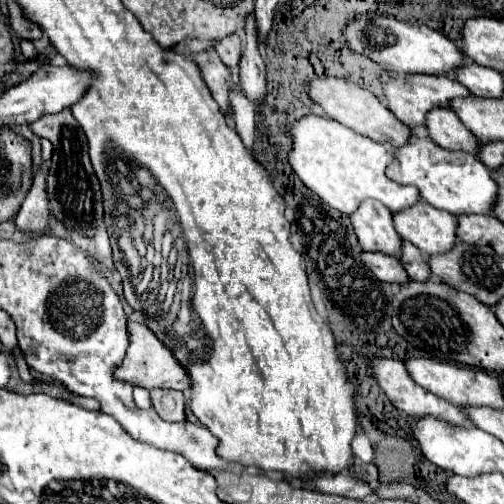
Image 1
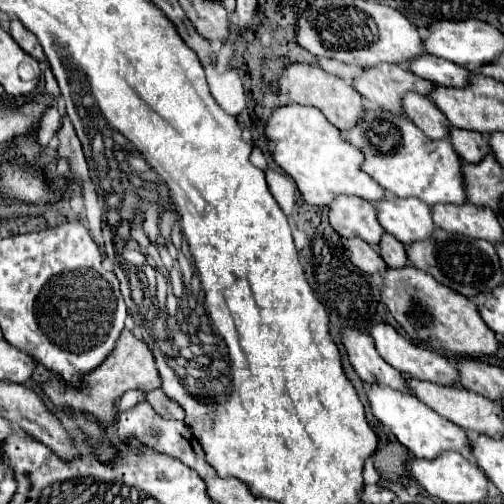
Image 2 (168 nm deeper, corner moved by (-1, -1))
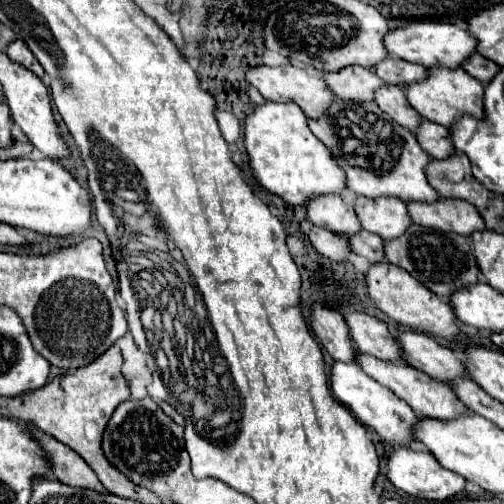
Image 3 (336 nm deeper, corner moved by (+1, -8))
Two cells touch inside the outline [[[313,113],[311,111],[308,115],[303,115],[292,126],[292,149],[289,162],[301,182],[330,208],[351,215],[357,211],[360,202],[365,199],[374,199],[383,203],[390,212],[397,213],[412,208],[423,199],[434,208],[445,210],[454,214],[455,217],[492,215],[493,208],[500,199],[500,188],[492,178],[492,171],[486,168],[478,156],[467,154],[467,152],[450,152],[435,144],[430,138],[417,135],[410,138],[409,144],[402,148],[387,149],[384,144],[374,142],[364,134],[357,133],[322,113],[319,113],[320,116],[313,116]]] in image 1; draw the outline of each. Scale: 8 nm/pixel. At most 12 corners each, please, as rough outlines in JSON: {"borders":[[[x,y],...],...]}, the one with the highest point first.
{"borders":[[[322,113],[292,126],[289,162],[323,203],[392,213],[422,200],[388,178],[394,150]],[[413,136],[388,178],[461,215],[492,215],[500,188],[482,160]]]}

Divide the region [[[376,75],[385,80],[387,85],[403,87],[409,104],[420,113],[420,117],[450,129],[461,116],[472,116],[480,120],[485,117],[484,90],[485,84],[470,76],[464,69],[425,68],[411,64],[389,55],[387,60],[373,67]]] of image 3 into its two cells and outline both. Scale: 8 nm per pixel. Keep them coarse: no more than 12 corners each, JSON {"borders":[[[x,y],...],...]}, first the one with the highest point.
{"borders":[[[389,55],[373,67],[387,85],[425,80],[428,68]],[[430,68],[403,87],[420,117],[450,129],[485,117],[485,84]]]}

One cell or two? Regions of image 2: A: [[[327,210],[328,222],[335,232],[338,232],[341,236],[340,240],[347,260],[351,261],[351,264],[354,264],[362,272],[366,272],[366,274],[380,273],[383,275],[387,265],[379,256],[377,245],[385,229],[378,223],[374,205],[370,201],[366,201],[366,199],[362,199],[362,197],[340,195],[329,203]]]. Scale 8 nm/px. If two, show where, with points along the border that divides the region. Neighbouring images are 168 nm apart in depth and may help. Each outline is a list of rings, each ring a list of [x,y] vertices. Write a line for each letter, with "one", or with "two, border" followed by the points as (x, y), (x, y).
A: two, border (341, 238), (360, 236), (368, 244), (376, 248)

